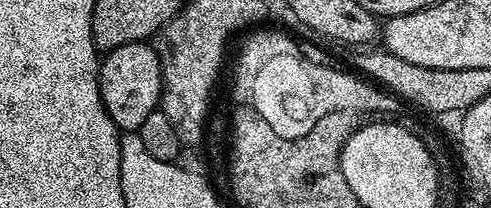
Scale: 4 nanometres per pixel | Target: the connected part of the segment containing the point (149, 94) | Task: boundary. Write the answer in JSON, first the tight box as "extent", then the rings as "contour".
{"extent":[99,42,163,132],"contour":[[[134,42],[121,44],[121,48],[106,51],[99,63],[99,91],[101,100],[105,104],[105,112],[109,112],[113,124],[119,131],[137,132],[142,128],[146,117],[157,110],[163,96],[163,69],[154,45],[147,42]]]}

